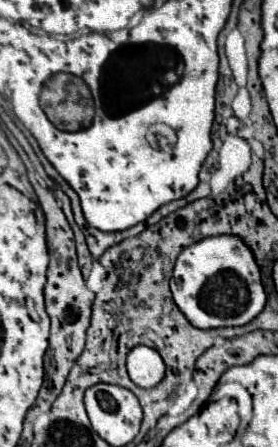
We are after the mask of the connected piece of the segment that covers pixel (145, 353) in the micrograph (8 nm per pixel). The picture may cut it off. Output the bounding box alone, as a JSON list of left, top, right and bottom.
[127,345,165,387]

